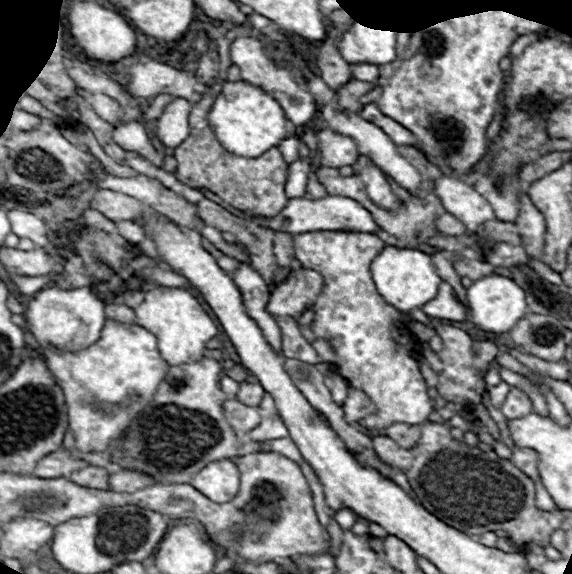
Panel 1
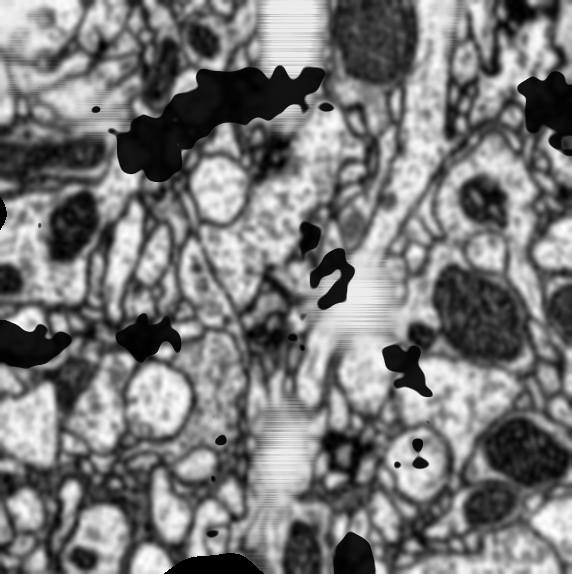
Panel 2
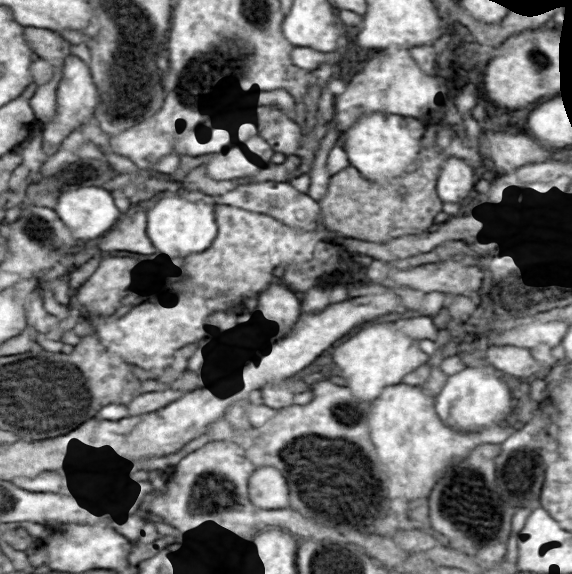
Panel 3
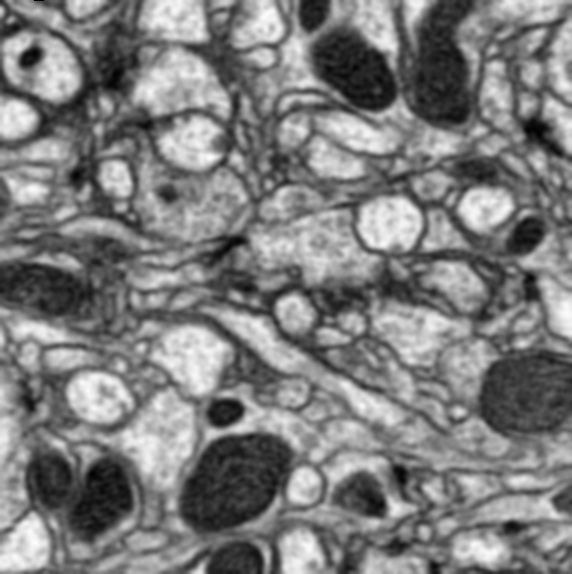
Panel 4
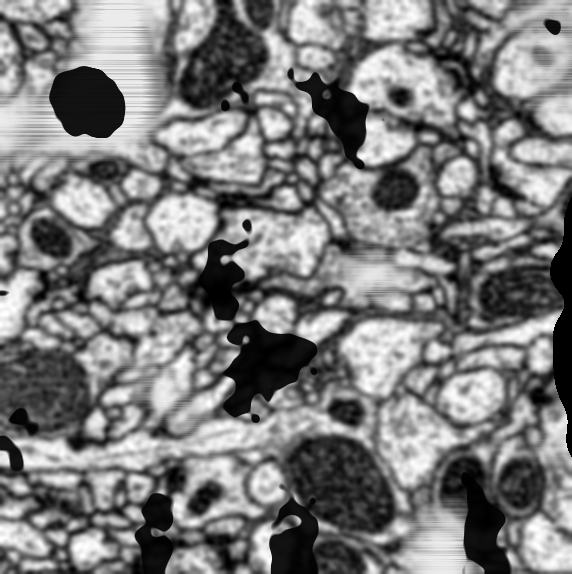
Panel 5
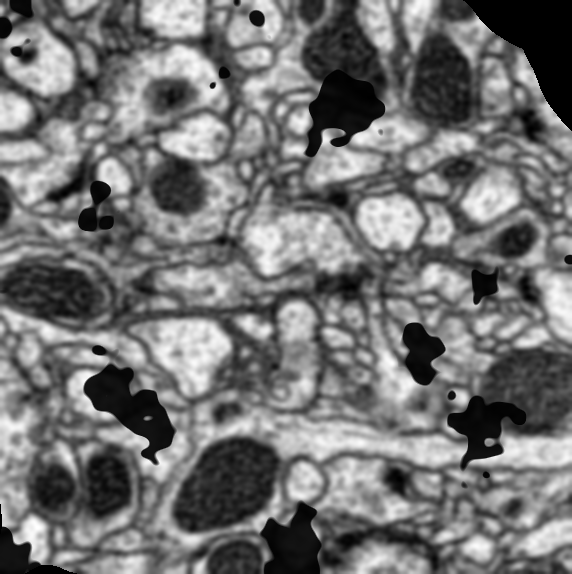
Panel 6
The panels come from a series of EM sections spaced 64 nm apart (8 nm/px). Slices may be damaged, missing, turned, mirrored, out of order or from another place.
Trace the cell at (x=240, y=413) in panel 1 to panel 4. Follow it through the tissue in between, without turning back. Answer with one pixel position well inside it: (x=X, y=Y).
(x=315, y=411)

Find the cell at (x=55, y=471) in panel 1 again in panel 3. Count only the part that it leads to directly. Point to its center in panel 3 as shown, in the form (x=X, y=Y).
(x=440, y=555)

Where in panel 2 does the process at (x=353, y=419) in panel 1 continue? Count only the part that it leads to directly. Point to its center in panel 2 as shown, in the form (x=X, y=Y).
(x=354, y=171)

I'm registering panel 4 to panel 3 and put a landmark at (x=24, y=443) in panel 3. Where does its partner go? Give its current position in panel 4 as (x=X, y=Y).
(x=547, y=443)

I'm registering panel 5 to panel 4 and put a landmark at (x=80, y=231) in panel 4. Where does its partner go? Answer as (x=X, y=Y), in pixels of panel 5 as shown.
(x=491, y=231)

